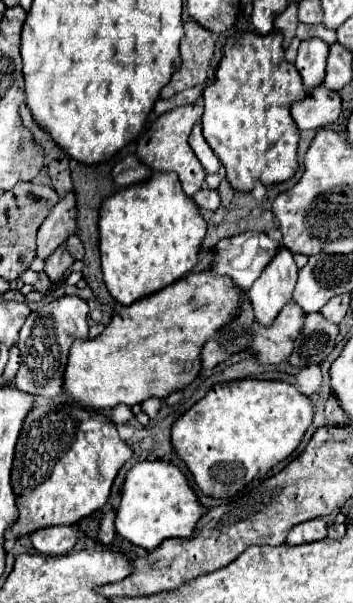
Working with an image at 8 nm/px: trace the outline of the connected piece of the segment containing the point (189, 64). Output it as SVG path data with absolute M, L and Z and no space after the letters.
M194 21L184 23L184 31L186 35L180 43L182 65L174 71L170 83L162 89L160 97L164 99L176 93L182 93L190 87L204 85L208 79L210 63L212 63L214 49L216 49L216 37Z

